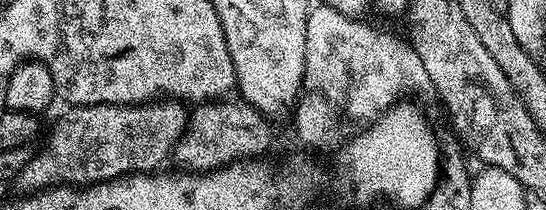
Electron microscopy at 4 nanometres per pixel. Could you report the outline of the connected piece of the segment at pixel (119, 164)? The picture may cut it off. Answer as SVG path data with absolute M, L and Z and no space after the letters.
M171 97L150 103L99 103L78 107L69 106L52 127L52 135L43 136L44 144L33 154L31 161L18 176L20 191L31 193L45 187L60 185L87 185L103 179L117 179L123 175L152 173L164 158L173 154L177 141L186 126L185 104Z

